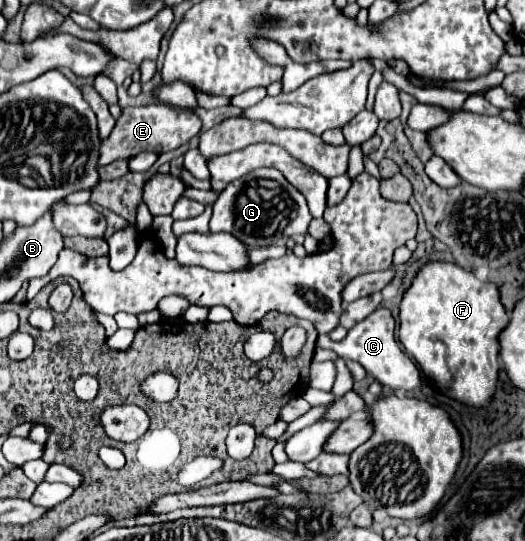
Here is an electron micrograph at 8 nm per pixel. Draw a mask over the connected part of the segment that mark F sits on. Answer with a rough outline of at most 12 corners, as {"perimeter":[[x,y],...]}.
{"perimeter":[[427,262],[399,340],[451,398],[485,406],[509,318],[493,282]]}

